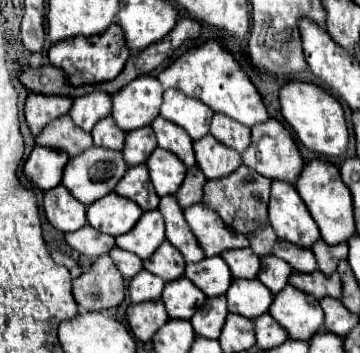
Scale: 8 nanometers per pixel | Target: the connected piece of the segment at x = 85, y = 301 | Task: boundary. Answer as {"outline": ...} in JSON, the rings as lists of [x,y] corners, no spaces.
{"outline":[[[107,253],[73,281],[73,297],[81,307],[79,311],[103,311],[123,301],[123,277]]]}

